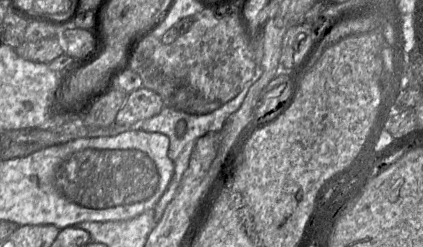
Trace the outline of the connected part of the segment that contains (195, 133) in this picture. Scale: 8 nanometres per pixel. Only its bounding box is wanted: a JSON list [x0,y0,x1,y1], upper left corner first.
[138,64,262,222]

